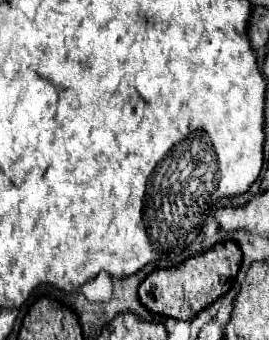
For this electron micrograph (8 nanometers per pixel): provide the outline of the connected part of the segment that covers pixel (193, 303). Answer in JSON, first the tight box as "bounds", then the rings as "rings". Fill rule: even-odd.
{"bounds":[138,241,242,319],"rings":[[[234,241],[216,243],[210,249],[182,261],[178,267],[152,271],[138,289],[140,301],[152,313],[160,313],[176,319],[192,319],[232,287],[240,263],[242,263],[242,251]]]}

